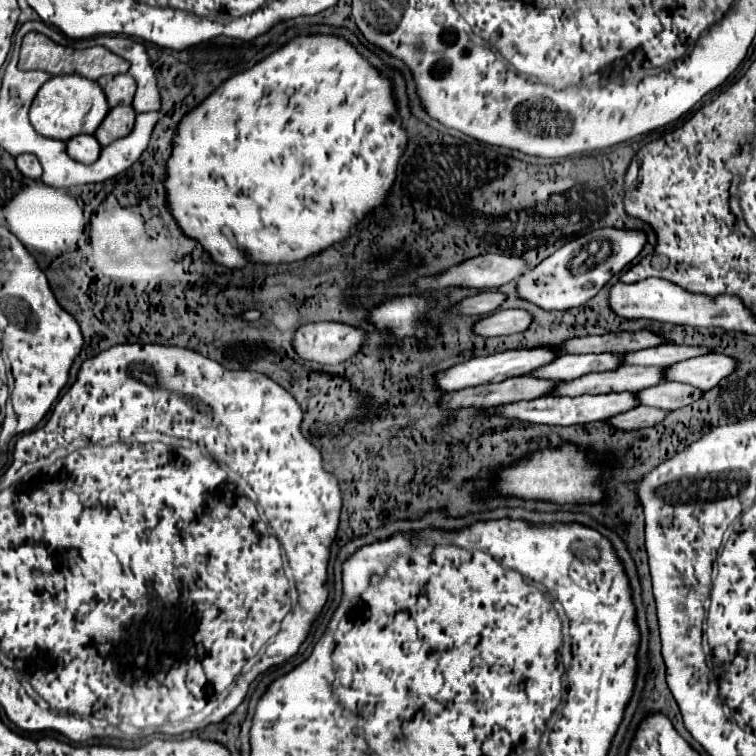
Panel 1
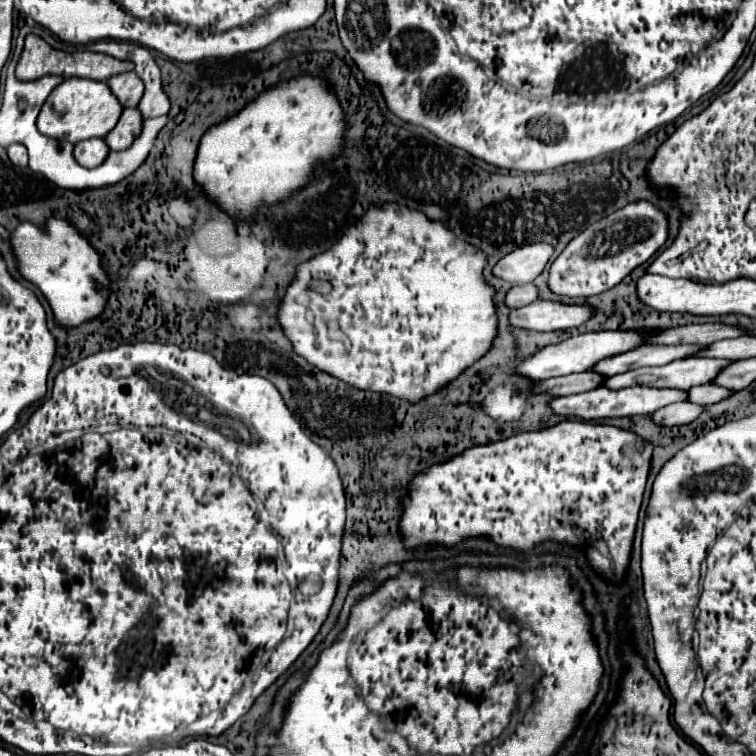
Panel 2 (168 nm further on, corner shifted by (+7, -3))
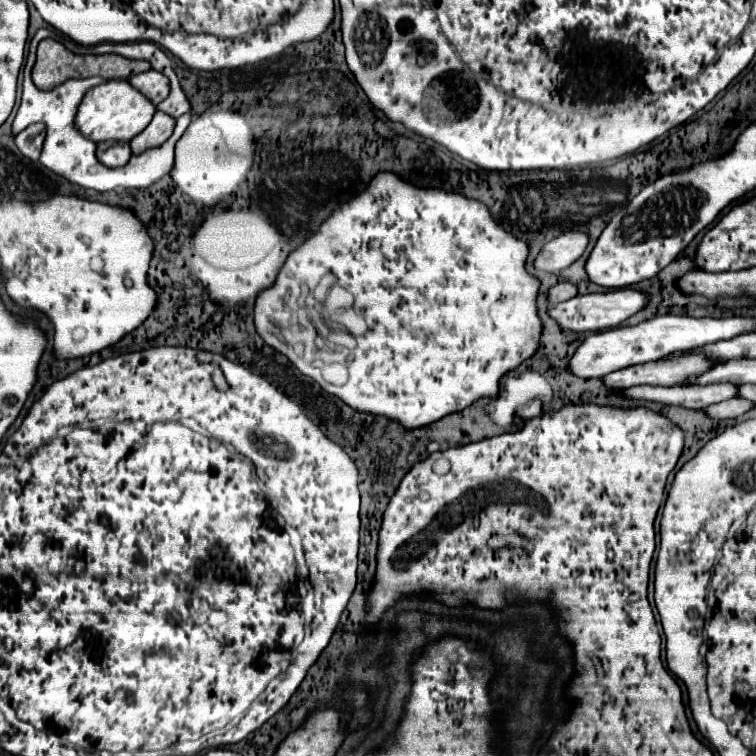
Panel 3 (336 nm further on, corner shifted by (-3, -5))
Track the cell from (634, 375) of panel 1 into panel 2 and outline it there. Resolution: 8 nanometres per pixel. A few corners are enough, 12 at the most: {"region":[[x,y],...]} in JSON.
{"region":[[688,357],[640,367],[604,381],[634,385],[690,389],[712,383],[730,359]]}

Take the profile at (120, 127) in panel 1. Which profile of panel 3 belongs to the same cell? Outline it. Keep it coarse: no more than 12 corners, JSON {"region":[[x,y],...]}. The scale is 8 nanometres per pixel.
{"region":[[156,111],[148,127],[128,143],[132,155],[162,145],[174,119]]}

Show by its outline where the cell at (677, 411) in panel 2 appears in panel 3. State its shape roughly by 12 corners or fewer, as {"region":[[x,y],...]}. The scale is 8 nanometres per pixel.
{"region":[[738,397],[708,405],[704,413],[712,419],[734,419],[754,405]]}

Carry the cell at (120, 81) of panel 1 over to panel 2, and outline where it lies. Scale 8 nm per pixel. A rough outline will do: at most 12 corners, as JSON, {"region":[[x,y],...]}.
{"region":[[134,71],[106,81],[124,107],[136,107],[144,83]]}

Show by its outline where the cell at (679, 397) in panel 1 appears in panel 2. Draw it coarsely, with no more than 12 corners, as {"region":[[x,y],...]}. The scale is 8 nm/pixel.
{"region":[[714,383],[698,385],[688,391],[688,401],[698,405],[714,405],[732,389]]}

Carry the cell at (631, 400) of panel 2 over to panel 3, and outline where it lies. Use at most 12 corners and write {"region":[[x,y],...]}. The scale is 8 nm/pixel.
{"region":[[638,385],[626,399],[686,409],[736,397],[736,385]]}

